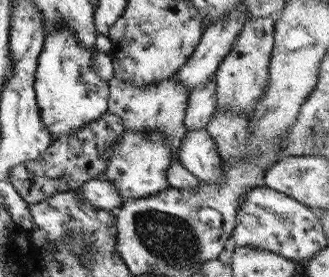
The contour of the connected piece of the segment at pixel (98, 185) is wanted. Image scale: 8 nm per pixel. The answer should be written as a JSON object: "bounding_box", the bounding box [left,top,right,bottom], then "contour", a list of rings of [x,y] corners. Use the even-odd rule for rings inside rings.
{"bounding_box":[75,178,124,212],"contour":[[[102,178],[90,179],[83,182],[75,191],[77,198],[83,198],[94,208],[105,209],[112,212],[124,202],[119,192],[114,188],[113,182]]]}

